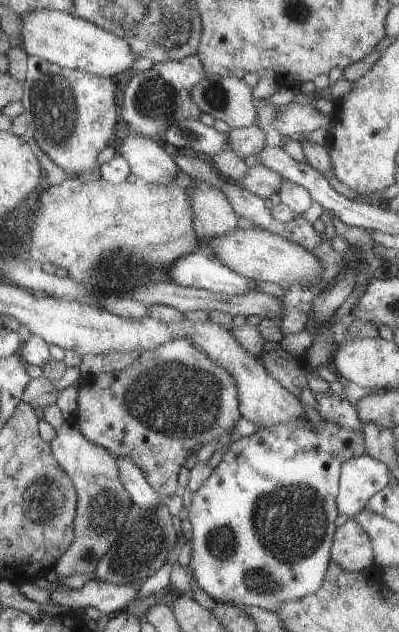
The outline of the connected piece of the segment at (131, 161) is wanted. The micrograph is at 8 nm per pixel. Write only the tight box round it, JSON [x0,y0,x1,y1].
[115,133,179,186]

